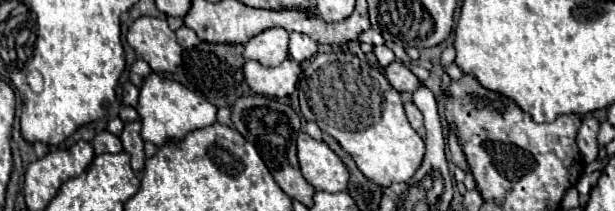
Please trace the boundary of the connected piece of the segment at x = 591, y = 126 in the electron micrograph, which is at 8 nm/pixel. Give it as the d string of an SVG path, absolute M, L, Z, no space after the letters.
M584 116L578 136L576 136L576 144L584 156L584 162L594 162L598 156L596 134L598 134L598 120L594 120L592 116Z

